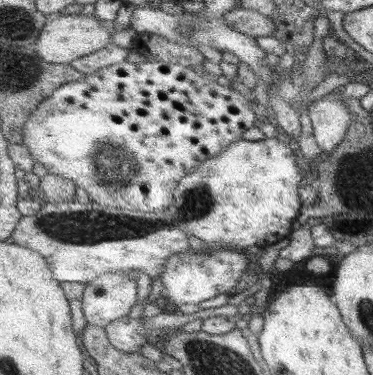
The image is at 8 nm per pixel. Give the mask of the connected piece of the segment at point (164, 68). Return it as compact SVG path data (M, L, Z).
M146 60L144 63L123 61L113 67L105 67L103 71L97 71L95 75L86 75L85 79L79 79L79 81L59 87L53 95L40 103L39 109L33 111L33 115L28 118L29 121L25 123L23 144L33 159L40 163L49 174L74 181L77 188L87 193L91 202L119 209L157 213L165 211L173 205L181 179L191 175L208 159L213 159L223 153L233 142L243 139L247 130L257 126L260 118L253 111L253 107L257 107L257 103L257 100L247 99L245 95L241 95L239 91L235 91L227 85L219 85L216 81L209 81L209 79L201 77L197 71L193 71L185 65L161 62L160 60Z

